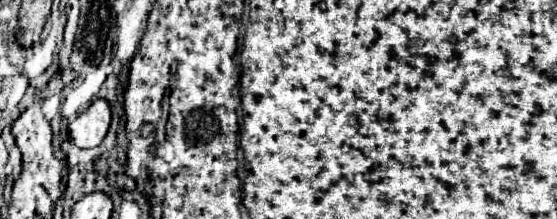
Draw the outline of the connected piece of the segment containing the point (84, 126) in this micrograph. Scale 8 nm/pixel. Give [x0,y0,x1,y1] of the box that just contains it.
[69,98,111,148]

